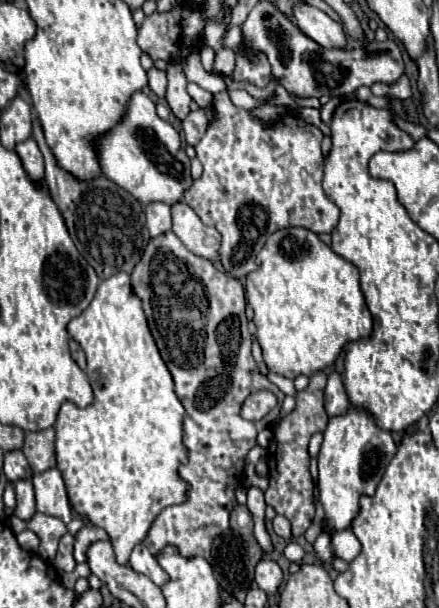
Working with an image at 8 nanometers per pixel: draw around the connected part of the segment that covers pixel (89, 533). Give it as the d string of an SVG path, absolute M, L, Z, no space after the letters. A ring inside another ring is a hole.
M83 526L79 530L79 534L75 536L75 552L73 552L73 556L75 556L77 562L85 562L87 560L85 558L85 550L95 540L109 540L109 536L101 528L87 528L87 526Z

